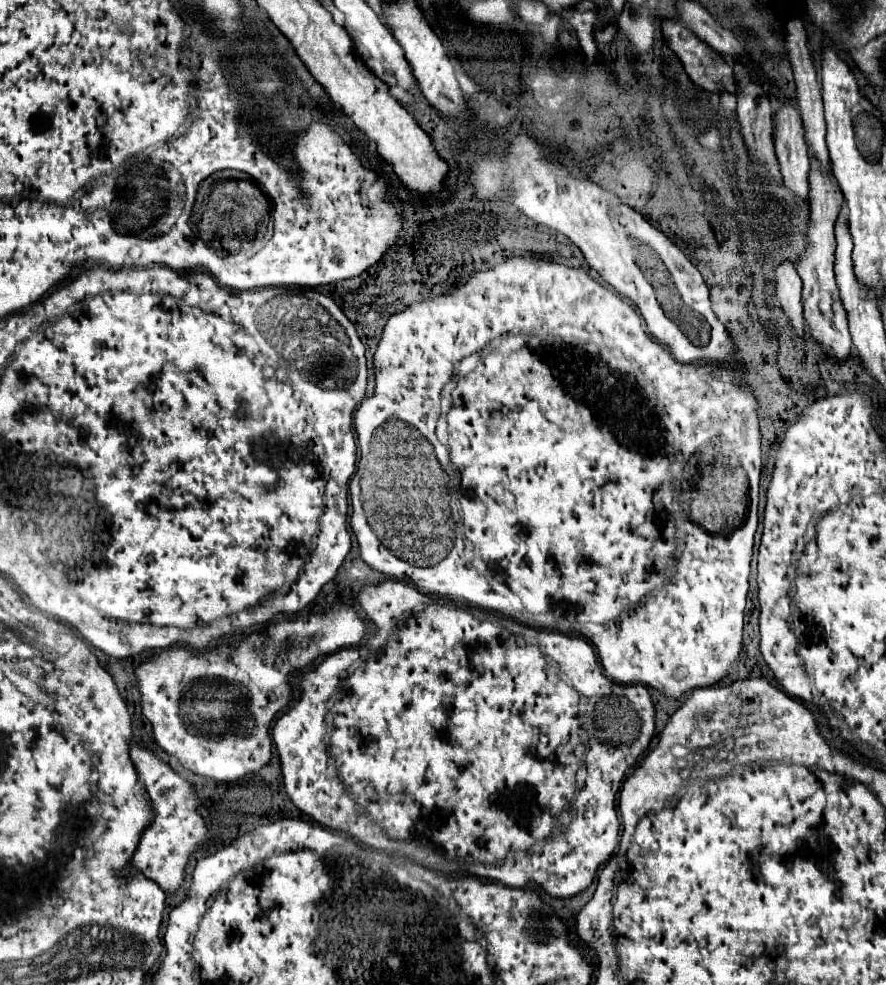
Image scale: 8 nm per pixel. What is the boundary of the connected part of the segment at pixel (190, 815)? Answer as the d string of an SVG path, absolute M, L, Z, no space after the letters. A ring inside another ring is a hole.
M134 742L130 746L130 758L136 766L138 780L144 784L146 794L150 796L154 818L144 828L138 848L136 848L134 856L130 858L130 868L124 868L122 876L128 880L128 878L132 878L134 872L140 872L146 878L154 880L164 892L178 892L184 882L186 866L188 866L192 854L202 850L206 840L212 838L210 828L206 826L204 818L198 814L198 808L204 806L204 802L202 802L196 786L192 786L188 780L180 778L180 774L176 774L166 762L162 762L150 748Z

